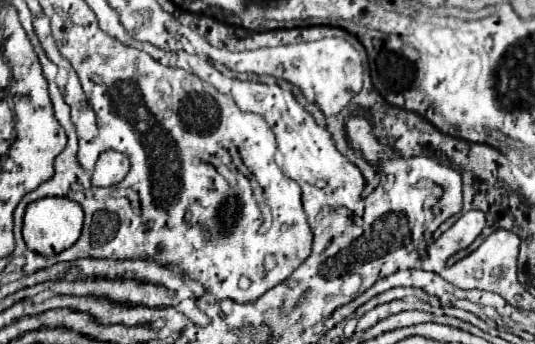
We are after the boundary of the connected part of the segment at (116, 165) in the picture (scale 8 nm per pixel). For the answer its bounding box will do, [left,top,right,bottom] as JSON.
[92,151,130,187]

